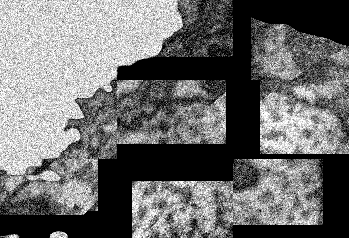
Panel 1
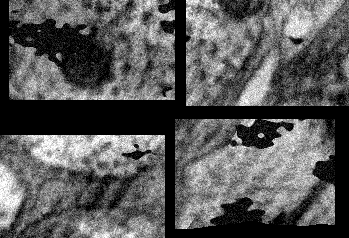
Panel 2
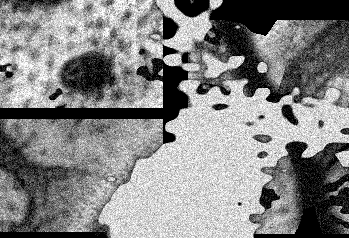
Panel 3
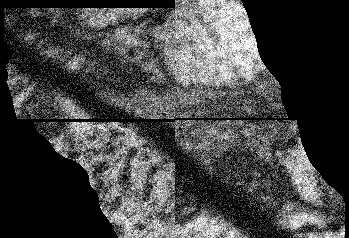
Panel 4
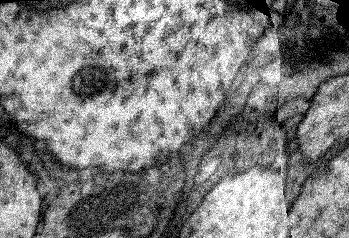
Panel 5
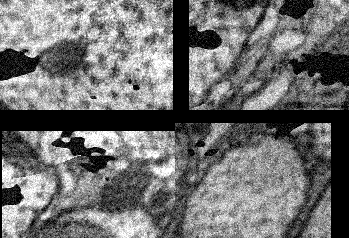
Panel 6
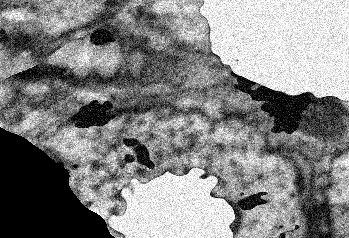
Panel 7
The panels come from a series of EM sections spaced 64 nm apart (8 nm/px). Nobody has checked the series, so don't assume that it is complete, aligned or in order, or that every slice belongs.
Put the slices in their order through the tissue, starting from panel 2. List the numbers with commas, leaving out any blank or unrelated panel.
2, 3, 6, 1, 5, 4, 7

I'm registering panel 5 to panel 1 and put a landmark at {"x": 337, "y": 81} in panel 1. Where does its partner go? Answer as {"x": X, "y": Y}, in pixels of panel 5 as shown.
{"x": 69, "y": 207}

